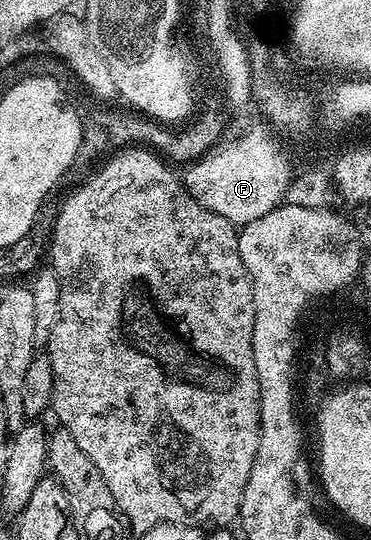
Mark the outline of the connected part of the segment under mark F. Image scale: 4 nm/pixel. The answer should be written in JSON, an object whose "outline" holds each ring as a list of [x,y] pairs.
{"outline":[[[251,128],[244,136],[239,134],[220,143],[189,166],[187,185],[191,197],[205,210],[213,210],[213,214],[236,226],[265,218],[269,210],[278,208],[284,203],[293,179],[291,164],[283,153],[284,145],[263,128]]]}

